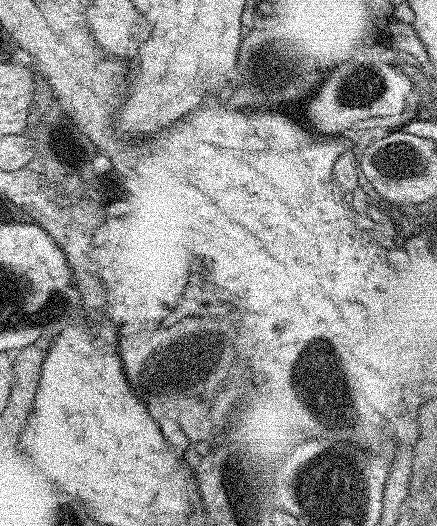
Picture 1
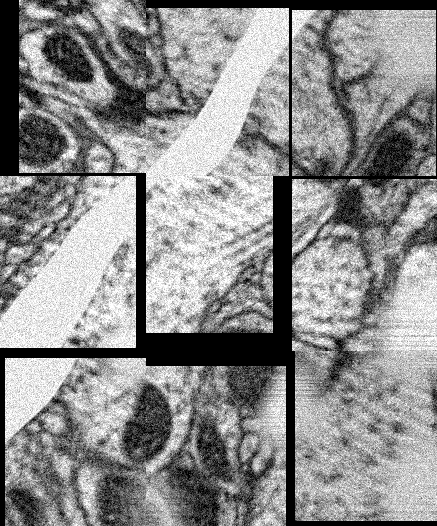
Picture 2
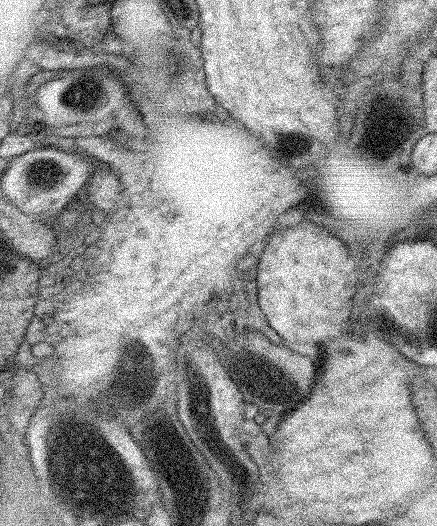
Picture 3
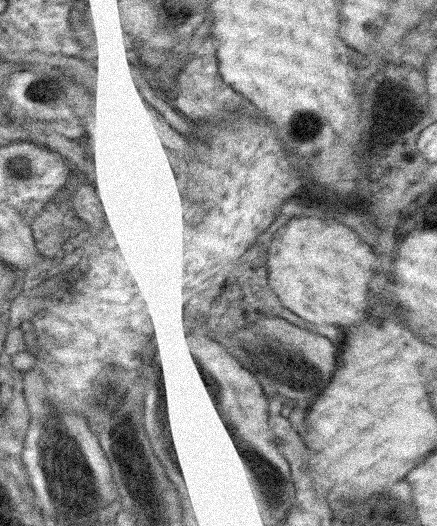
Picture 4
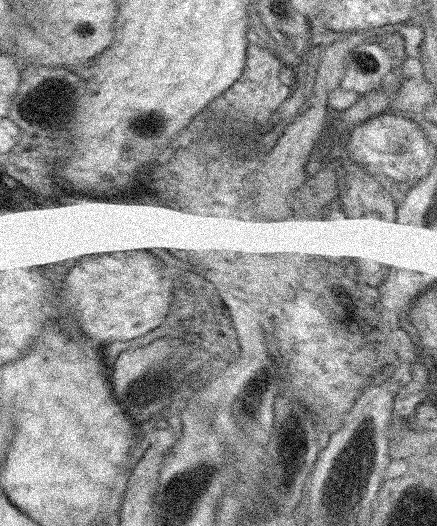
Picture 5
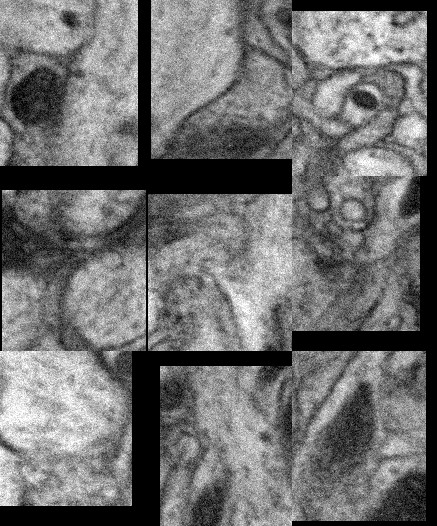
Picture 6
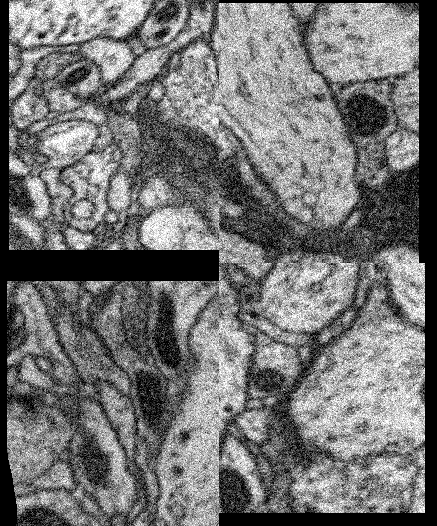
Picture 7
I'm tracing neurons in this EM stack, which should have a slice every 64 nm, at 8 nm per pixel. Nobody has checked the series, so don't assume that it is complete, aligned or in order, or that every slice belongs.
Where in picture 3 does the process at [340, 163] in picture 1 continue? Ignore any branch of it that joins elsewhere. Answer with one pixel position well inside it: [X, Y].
[107, 189]

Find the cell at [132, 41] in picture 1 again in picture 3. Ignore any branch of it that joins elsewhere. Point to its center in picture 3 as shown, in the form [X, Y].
[348, 10]

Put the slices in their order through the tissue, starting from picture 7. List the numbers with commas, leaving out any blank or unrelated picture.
7, 6, 5, 4, 3, 2, 1

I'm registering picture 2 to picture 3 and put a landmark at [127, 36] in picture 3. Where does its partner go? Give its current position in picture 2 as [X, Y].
[103, 22]

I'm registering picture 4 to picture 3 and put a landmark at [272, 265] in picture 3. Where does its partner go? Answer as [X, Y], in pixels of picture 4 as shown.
[279, 250]

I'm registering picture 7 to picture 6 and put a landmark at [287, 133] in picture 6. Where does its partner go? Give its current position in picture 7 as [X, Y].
[175, 126]

